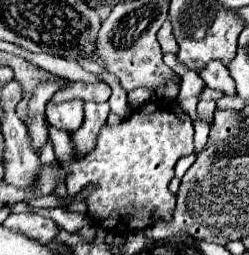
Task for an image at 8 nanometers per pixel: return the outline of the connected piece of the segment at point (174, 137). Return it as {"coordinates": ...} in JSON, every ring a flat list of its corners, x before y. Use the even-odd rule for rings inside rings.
{"coordinates":[[155,99,149,103,143,103,129,115,127,119,119,121,117,125,103,125,99,131,95,149,91,153,85,153,79,157,75,153,75,145,71,145,71,133,63,133,63,129,49,127,49,139,55,151,57,161,63,161,67,165,67,191,71,197,83,193,85,187,93,185,93,189,83,197,87,203,87,215,97,221,99,227,115,233,127,233,137,229,147,229,149,225,157,221,171,221,173,209,175,209,175,195,169,191,169,181,173,179,173,167,183,157,193,153,193,123,191,117,179,107,177,99]]}

